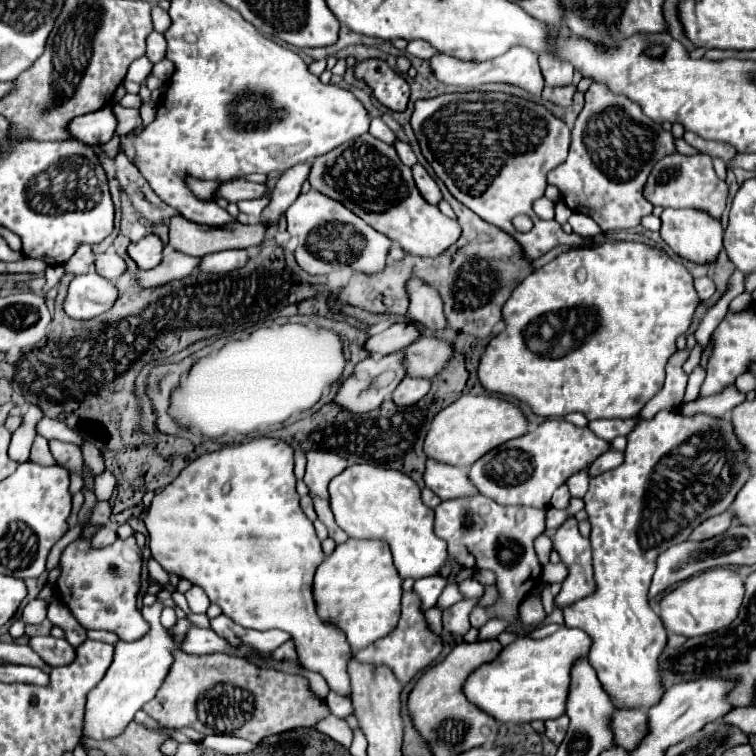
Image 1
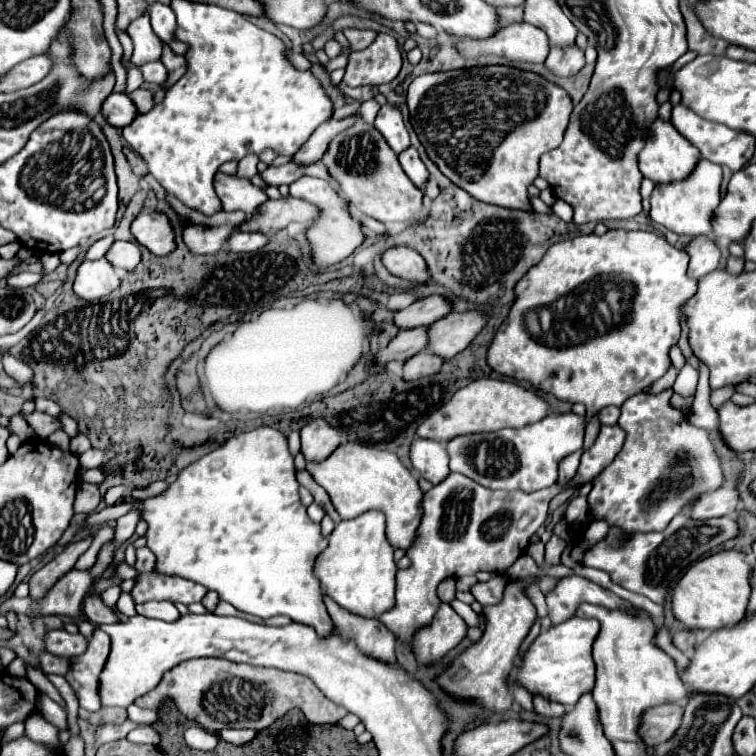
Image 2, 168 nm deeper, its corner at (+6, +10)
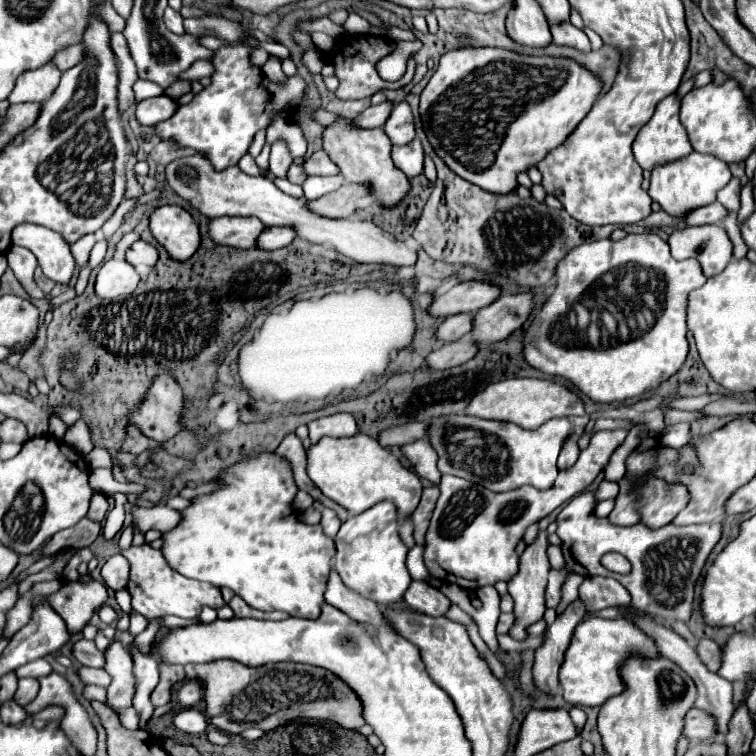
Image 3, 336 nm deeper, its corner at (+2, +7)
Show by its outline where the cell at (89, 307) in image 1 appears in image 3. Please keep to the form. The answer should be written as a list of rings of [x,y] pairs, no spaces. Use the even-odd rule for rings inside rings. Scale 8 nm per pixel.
[[[112,258],[100,266],[96,284],[94,284],[94,292],[96,296],[108,298],[108,300],[124,298],[136,290],[138,282],[140,282],[140,276],[126,260]]]

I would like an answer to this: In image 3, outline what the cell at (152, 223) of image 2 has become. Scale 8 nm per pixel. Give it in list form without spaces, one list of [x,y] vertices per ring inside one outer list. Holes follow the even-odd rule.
[[[160,206],[150,214],[150,232],[174,260],[186,260],[200,246],[194,218],[182,206]]]

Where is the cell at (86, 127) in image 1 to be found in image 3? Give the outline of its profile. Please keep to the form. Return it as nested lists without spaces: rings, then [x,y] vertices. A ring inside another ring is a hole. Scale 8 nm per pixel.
[[[156,96],[152,100],[142,100],[134,104],[134,116],[142,126],[154,126],[176,110],[176,102],[170,100],[168,96]]]

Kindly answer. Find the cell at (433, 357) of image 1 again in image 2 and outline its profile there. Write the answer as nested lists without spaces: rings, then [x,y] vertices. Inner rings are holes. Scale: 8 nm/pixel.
[[[478,309],[450,313],[444,319],[430,325],[428,351],[452,359],[474,341],[474,337],[486,327],[486,323],[488,315]]]

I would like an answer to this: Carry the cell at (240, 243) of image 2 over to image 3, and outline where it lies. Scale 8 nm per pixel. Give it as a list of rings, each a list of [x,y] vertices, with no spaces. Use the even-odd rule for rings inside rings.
[[[266,228],[262,234],[260,234],[260,240],[256,240],[256,246],[258,248],[264,248],[264,250],[278,250],[278,248],[284,248],[288,246],[292,240],[294,240],[294,230],[292,228]]]

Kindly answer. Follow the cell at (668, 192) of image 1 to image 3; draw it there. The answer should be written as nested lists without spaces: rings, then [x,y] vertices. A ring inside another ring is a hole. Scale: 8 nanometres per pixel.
[[[672,94],[668,98],[664,98],[658,106],[656,106],[656,112],[654,116],[650,118],[650,122],[638,132],[632,148],[636,150],[634,158],[636,162],[644,168],[644,170],[652,170],[660,164],[668,164],[672,160],[680,160],[684,156],[688,156],[690,152],[694,152],[690,140],[688,140],[688,134],[684,130],[684,126],[680,124],[678,120],[678,110],[680,110],[680,100]]]

